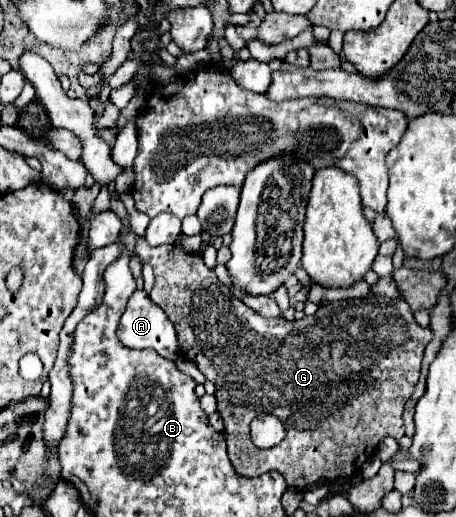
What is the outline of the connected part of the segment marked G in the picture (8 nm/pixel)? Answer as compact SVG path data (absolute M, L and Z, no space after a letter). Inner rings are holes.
M135 235L135 253L139 255L139 259L143 263L151 263L153 269L155 269L155 285L149 293L151 301L157 303L169 317L169 321L175 325L177 329L177 339L179 339L179 349L183 355L187 355L187 359L191 363L197 365L197 369L205 375L207 381L213 381L215 383L215 399L217 399L217 411L219 415L223 417L223 423L225 423L225 429L223 429L223 435L225 435L225 441L227 441L227 451L229 451L229 459L235 467L235 471L243 477L259 477L267 471L279 471L287 485L289 487L295 487L295 489L305 489L317 481L333 481L333 479L339 479L339 477L353 477L357 475L357 471L363 467L363 463L367 463L371 459L371 455L375 453L375 447L377 443L383 439L383 437L393 437L393 439L401 439L403 437L403 421L401 421L401 413L403 413L403 405L405 401L411 397L413 393L413 387L419 379L419 369L421 369L421 361L423 361L423 351L425 347L429 345L429 341L433 339L433 331L429 327L421 327L407 301L403 299L391 299L391 297L381 297L381 295L369 295L369 297L363 297L363 299L347 299L347 301L335 301L335 303L327 303L327 305L321 305L317 309L315 315L311 317L303 317L303 319L295 319L295 321L287 321L283 317L275 317L275 319L267 319L267 317L261 317L259 313L255 313L253 309L249 309L241 299L237 299L231 289L227 285L223 285L217 275L203 263L203 257L201 255L195 255L195 253L187 253L183 249L177 249L175 245L161 245L161 247L149 247L139 235ZM263 413L271 413L271 415L277 415L283 425L285 425L285 439L271 447L271 449L259 449L253 445L251 437L249 437L249 423L253 421L253 417L261 415Z

